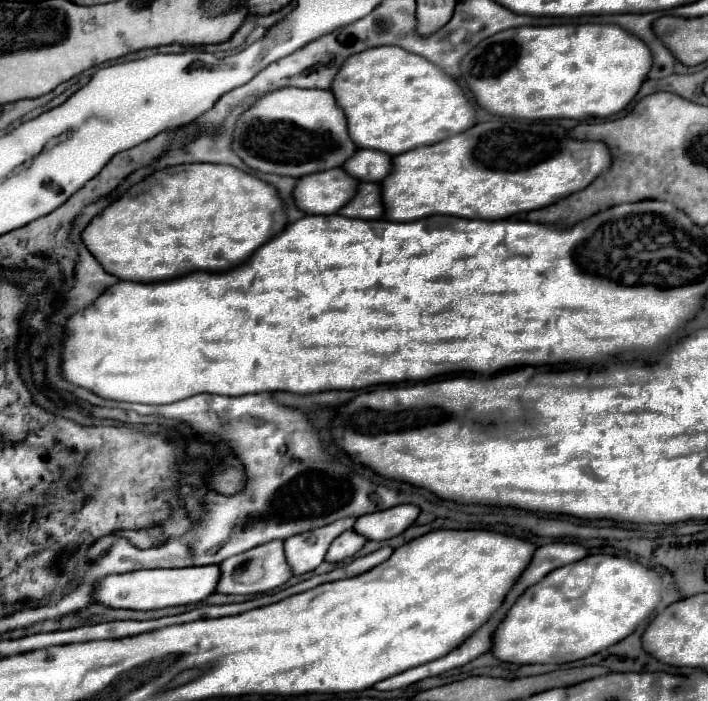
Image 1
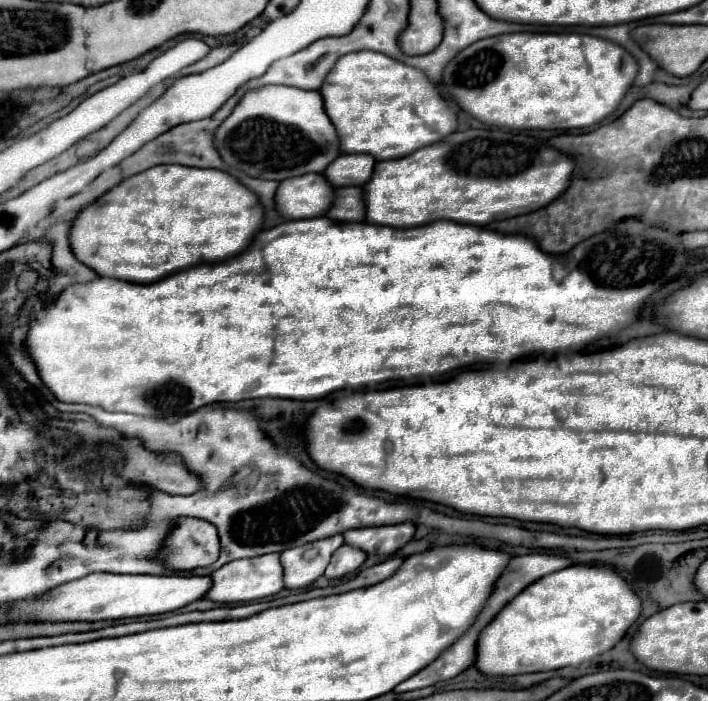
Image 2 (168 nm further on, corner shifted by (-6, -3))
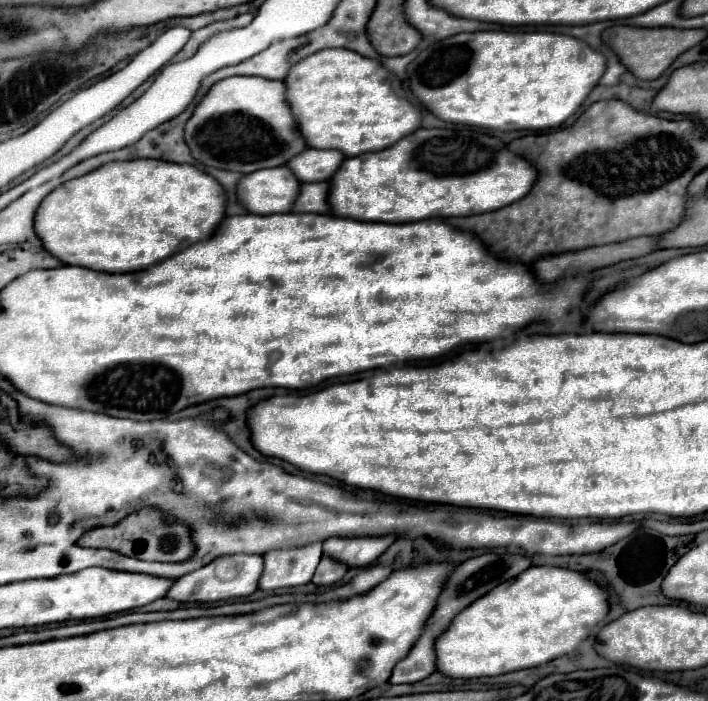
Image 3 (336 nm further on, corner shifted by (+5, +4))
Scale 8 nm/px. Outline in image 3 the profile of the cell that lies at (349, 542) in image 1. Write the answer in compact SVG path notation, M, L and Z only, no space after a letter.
M322 557L312 581L314 581L314 585L332 585L332 583L340 581L346 575L346 571L348 571L348 567L340 565L340 561L332 561L332 557Z

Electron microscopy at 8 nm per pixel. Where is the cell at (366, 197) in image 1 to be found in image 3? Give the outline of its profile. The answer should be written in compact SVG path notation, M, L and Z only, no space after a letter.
M304 183L294 203L296 213L330 213L330 183Z

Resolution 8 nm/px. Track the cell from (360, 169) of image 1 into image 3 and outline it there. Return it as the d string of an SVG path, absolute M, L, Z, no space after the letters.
M306 149L304 153L296 155L292 161L288 161L288 167L294 169L294 175L300 183L312 183L312 181L330 181L332 175L340 169L346 155L336 149Z

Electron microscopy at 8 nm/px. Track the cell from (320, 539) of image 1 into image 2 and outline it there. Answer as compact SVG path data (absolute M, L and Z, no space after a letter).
M331 536L327 540L317 540L281 552L285 588L295 590L295 588L311 586L325 572L331 554L341 544L343 544L343 536Z

